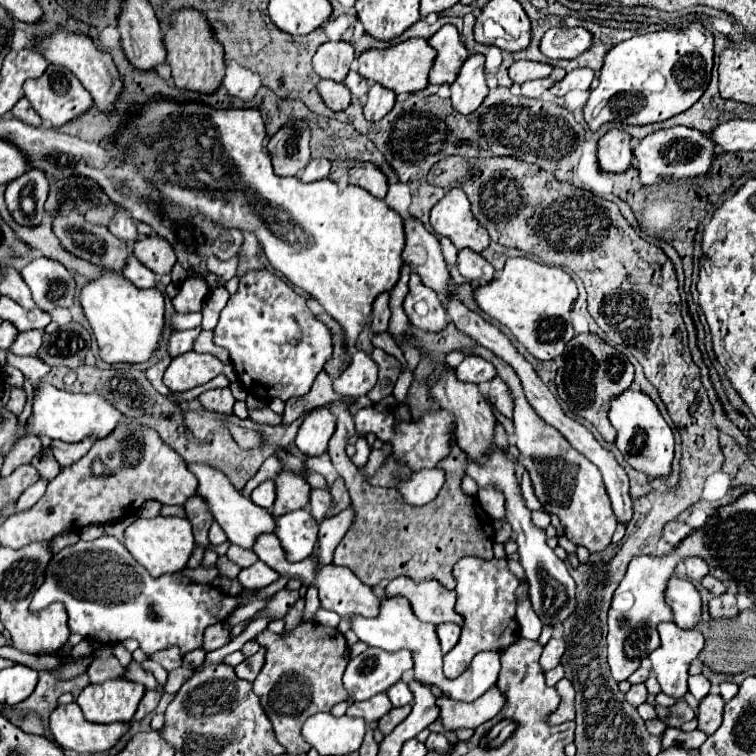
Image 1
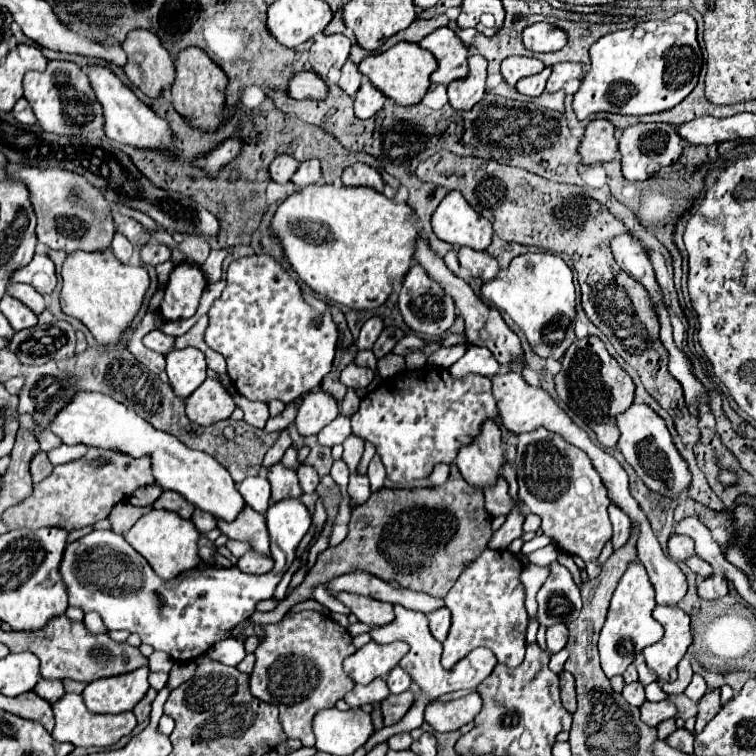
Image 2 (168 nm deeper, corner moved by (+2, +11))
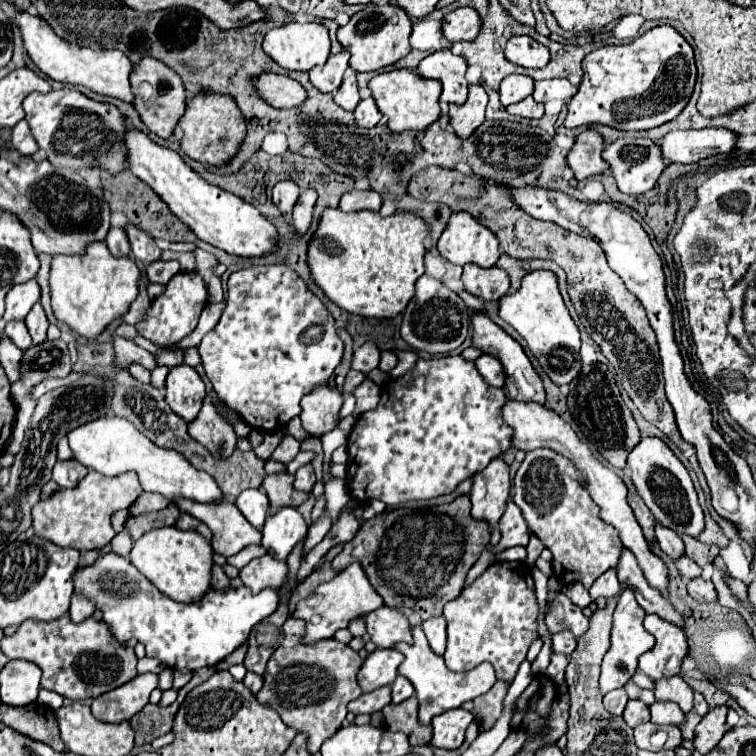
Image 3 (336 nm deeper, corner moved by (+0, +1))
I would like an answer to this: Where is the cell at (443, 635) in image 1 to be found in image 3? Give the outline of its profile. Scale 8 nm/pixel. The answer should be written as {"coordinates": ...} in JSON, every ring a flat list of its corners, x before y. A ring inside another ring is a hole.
{"coordinates":[[432,617,422,623,422,629,428,637,428,643,436,655,444,655,446,651,446,619,444,617]]}

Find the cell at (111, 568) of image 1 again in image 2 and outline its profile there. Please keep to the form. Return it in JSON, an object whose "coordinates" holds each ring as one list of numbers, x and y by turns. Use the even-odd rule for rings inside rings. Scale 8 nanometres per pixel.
{"coordinates":[[286,499,268,507,266,525,276,565,266,575,234,573,234,567,198,567,174,581,162,581,146,565,146,559,114,531,92,531,70,543,60,573,68,585,70,605,84,609,84,613,98,611,108,631,126,629,138,633,142,643,168,653,174,661,190,661,204,655,214,643,228,639,230,631,256,611,258,601,272,599,310,521,312,517,300,499]]}

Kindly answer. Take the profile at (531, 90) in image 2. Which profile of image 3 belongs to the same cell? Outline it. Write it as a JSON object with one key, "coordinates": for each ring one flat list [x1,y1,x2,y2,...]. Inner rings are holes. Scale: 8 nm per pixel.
{"coordinates":[[532,95,526,97,526,99,520,101,520,103,514,103,512,107,506,107,506,109,508,109,508,113,512,113,512,115,520,115,520,117,528,117,528,119,540,119,540,117,544,115,544,105,542,105,542,103,536,103,536,101,532,99]]}

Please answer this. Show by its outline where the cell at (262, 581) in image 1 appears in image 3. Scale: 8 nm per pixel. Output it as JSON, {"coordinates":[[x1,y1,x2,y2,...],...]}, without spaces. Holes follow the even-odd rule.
{"coordinates":[[264,555,260,559,252,559,244,569,240,569,240,579,252,593,260,593,264,587,282,587,286,573,288,567,284,561]]}

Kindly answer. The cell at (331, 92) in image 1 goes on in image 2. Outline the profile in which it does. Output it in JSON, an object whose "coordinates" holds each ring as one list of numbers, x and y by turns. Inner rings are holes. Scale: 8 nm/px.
{"coordinates":[[300,71,292,75,288,81,288,95,296,101,322,99,326,97,326,93,328,93,326,83,316,73,310,73,310,71]]}

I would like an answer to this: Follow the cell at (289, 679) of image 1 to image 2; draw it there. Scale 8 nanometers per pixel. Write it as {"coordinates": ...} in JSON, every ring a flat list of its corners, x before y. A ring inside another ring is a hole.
{"coordinates":[[300,611,300,613,286,613,284,619,276,625,238,625,234,633,262,633,260,647,256,649,256,667,250,675,250,691,256,699,272,703,280,709,280,723,290,739,300,739,304,747,314,747,314,731,312,731,312,719,318,711,330,709,336,705,338,699,342,699,352,687,354,681,344,673,342,661,356,653,356,647,352,643,350,633,340,627,336,621,332,621,328,615,322,615,318,611]]}

